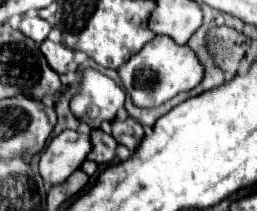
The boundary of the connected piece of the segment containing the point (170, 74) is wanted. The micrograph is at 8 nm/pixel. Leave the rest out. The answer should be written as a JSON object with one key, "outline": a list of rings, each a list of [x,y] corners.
{"outline":[[[155,36],[137,54],[133,54],[123,64],[123,68],[117,70],[117,74],[135,106],[155,108],[155,106],[165,104],[173,96],[177,96],[179,92],[193,90],[203,78],[203,66],[199,64],[199,60],[197,60],[195,52],[191,52],[191,48],[175,44],[167,36]]]}

